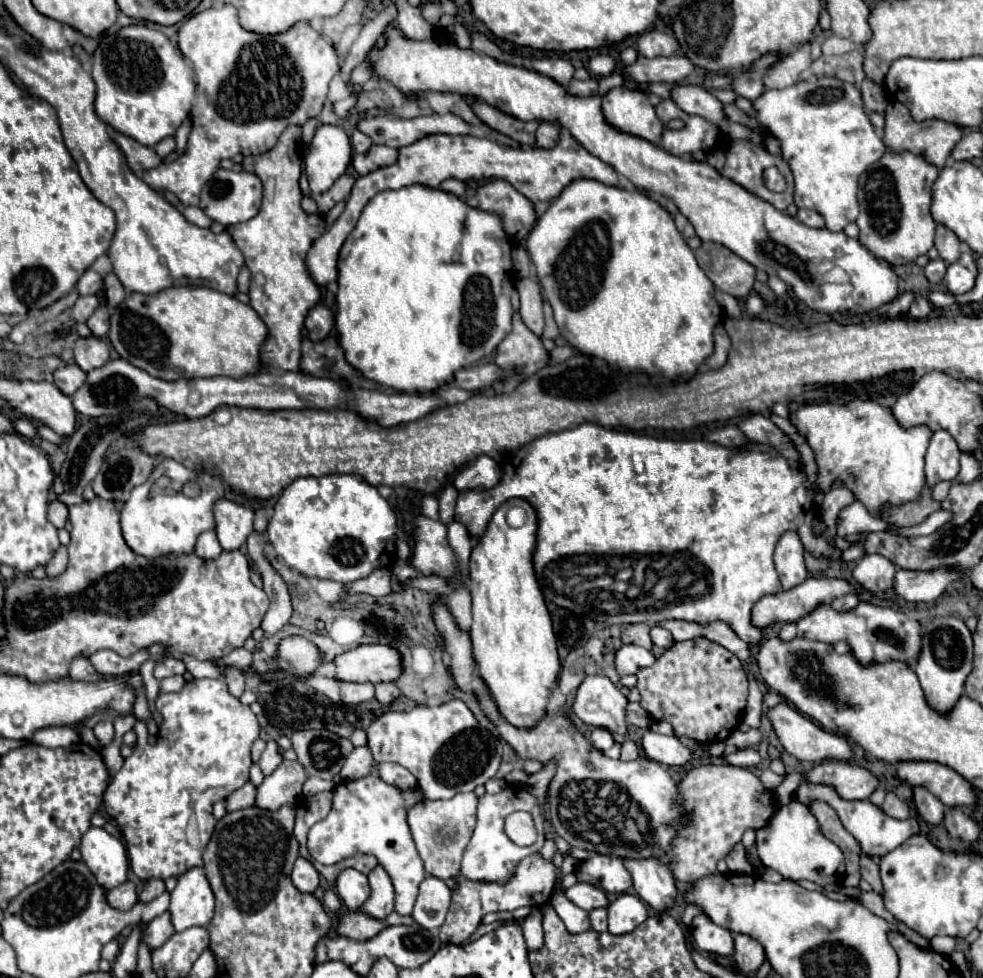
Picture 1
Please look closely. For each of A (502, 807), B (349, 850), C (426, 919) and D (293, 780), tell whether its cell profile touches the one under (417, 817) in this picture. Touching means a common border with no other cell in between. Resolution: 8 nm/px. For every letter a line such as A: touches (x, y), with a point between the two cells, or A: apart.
A: touches (470, 836)
B: touches (413, 839)
C: touches (435, 877)
D: apart

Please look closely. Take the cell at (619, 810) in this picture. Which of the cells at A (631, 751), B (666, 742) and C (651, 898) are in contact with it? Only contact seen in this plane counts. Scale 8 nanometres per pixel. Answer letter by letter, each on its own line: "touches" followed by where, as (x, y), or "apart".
A: touches (629, 759)
B: touches (657, 762)
C: touches (645, 857)

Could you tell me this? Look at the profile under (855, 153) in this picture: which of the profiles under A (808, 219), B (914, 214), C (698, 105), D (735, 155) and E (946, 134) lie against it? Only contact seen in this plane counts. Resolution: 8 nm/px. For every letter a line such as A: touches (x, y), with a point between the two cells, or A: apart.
A: touches (815, 211)
B: touches (857, 183)
C: touches (734, 120)
D: touches (792, 175)
E: touches (884, 142)

